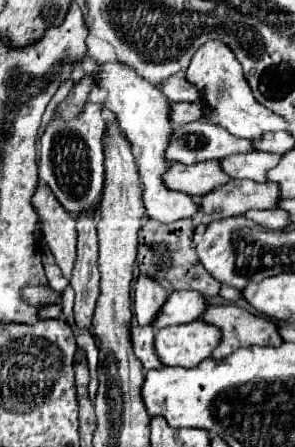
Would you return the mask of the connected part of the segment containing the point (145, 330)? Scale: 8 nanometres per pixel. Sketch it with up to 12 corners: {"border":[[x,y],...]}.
{"border":[[132,327],[134,353],[144,369],[162,369],[154,329]]}

